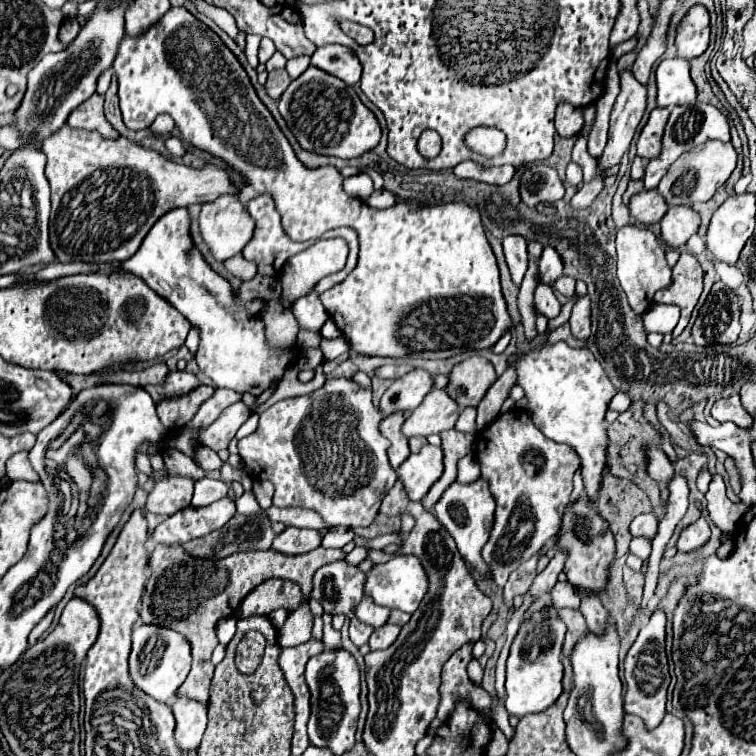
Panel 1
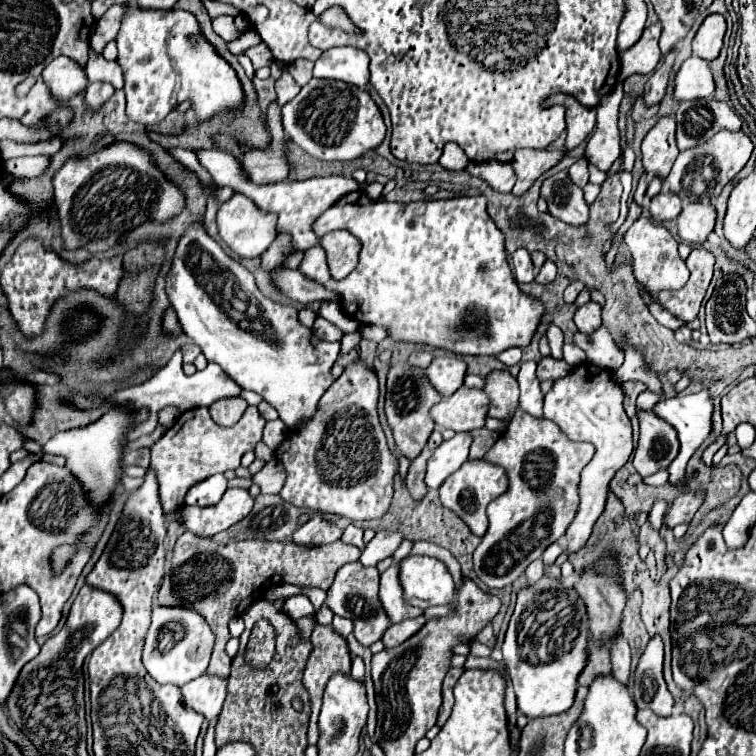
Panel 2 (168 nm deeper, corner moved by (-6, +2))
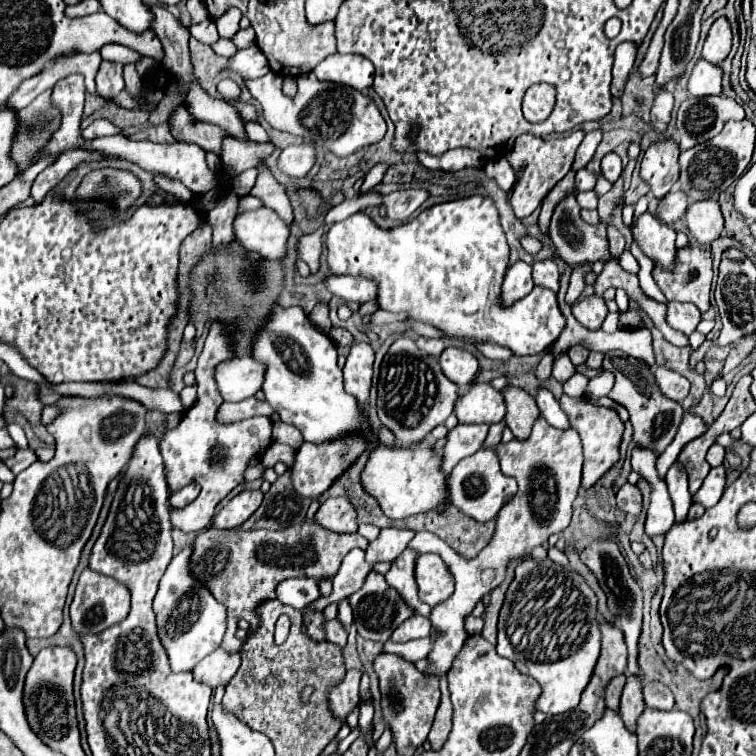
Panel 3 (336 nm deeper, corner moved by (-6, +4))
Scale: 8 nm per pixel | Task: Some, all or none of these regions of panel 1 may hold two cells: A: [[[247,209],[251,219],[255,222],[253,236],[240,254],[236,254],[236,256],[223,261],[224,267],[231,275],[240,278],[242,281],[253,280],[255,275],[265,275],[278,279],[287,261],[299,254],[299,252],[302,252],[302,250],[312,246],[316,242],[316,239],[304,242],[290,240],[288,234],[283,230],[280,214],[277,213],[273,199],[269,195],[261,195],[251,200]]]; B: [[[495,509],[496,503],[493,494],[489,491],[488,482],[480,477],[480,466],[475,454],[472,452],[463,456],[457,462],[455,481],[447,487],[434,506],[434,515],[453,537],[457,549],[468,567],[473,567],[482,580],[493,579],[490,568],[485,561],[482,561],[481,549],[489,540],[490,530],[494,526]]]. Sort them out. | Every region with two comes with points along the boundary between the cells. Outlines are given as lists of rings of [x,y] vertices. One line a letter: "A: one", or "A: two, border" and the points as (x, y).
A: two, border (239, 254), (256, 265), (258, 274)
B: two, border (480, 477), (466, 483), (453, 481)

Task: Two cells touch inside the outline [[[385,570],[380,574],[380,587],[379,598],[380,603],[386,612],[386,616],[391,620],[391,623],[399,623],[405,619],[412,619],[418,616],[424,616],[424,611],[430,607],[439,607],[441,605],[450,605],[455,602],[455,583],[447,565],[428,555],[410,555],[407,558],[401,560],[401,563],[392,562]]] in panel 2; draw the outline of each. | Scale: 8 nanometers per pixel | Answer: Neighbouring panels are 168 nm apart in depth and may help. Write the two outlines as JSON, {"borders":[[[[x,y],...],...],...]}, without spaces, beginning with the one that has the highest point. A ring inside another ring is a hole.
{"borders":[[[[428,555],[401,560],[400,584],[408,604],[426,610],[455,602],[455,583],[447,565]]],[[[392,562],[380,574],[379,598],[391,623],[399,623],[405,619],[424,616],[424,610],[408,604],[400,584],[400,563]]]]}

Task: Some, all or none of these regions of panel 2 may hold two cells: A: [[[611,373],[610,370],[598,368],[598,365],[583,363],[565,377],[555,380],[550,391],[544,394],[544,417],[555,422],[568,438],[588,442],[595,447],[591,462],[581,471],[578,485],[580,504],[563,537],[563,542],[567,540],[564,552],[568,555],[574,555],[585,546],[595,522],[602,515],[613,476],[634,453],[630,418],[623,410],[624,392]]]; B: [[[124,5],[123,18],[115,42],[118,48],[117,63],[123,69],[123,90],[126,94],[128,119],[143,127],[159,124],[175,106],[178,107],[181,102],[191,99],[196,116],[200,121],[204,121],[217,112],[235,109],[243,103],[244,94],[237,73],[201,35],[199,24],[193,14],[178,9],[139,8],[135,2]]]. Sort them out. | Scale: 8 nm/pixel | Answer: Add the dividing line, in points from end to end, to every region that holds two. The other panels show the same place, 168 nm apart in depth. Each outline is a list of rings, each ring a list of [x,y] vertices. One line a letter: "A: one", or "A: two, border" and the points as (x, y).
A: one
B: one

